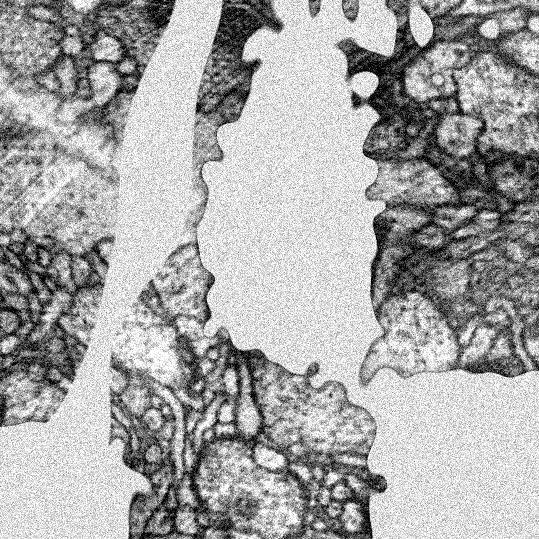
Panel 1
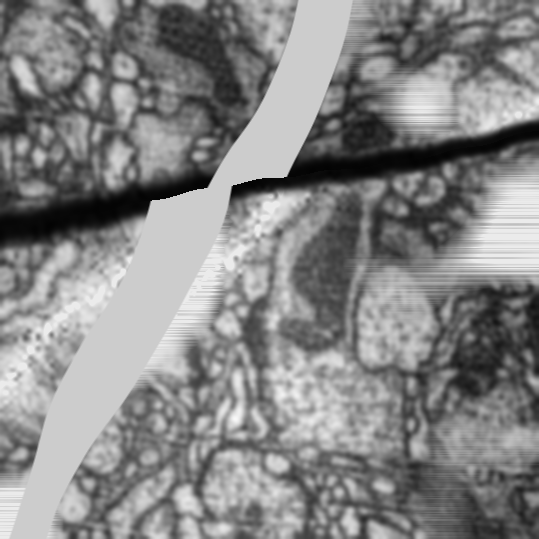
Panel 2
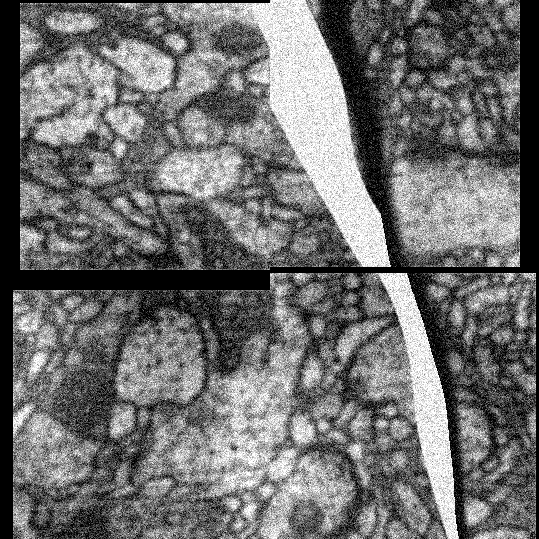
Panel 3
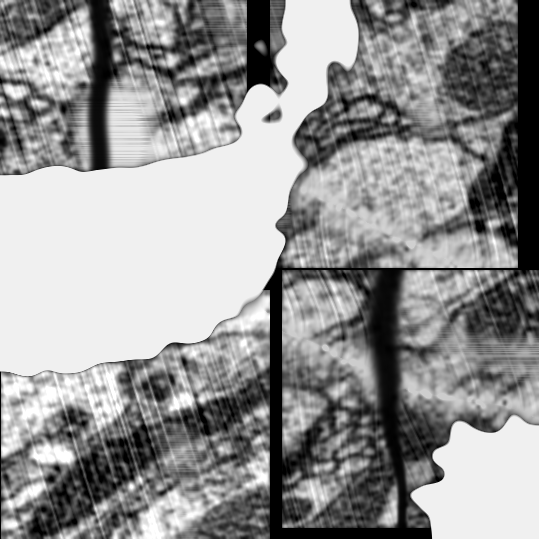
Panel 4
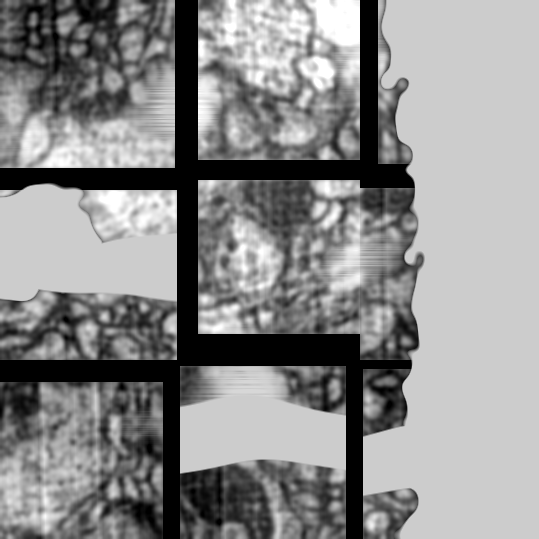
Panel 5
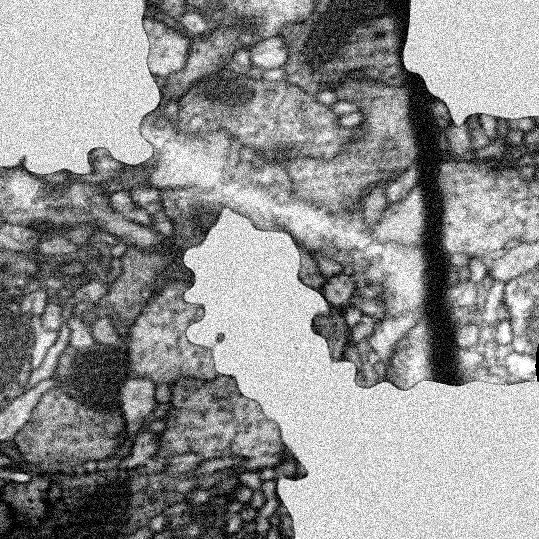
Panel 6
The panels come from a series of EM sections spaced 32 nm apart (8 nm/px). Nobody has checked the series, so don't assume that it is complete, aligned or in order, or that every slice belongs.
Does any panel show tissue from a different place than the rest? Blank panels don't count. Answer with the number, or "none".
4

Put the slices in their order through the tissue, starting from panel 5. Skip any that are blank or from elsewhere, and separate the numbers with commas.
5, 3, 6, 1, 2

